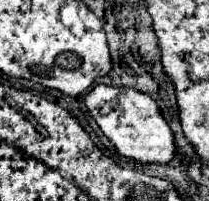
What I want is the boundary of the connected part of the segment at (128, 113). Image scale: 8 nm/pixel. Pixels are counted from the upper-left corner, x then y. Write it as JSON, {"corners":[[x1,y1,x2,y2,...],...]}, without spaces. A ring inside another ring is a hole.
{"corners":[[98,84,84,97,84,104,121,156,157,164,167,164,173,160,177,150,173,130,163,118,157,102,149,94,143,94,133,88]]}

